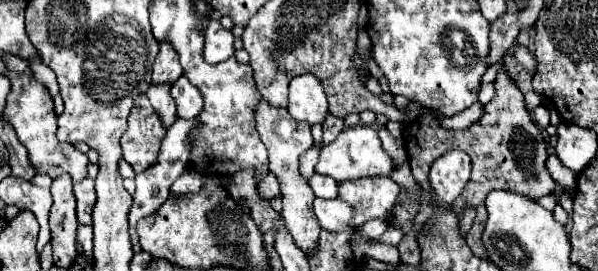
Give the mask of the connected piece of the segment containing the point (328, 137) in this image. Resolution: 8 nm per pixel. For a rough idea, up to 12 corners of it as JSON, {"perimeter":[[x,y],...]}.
{"perimeter":[[325,117],[323,143],[335,141],[345,129],[341,117]]}

